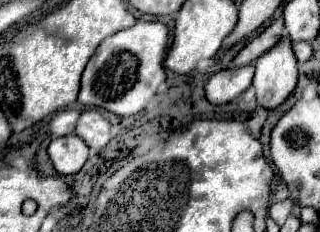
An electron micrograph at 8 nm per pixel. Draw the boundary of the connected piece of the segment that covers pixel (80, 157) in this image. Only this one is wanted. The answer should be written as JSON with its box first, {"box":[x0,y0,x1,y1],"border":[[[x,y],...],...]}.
{"box":[48,133,88,175],"border":[[[70,133],[50,143],[48,155],[60,175],[76,175],[88,159],[88,147],[78,135]]]}

